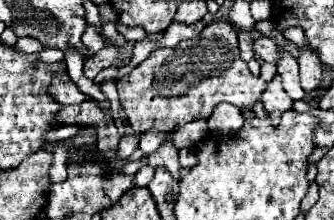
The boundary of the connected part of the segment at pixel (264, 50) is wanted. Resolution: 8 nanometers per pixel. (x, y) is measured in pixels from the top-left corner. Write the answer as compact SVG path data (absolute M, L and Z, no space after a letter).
M268 37L256 39L256 41L254 41L254 51L256 51L264 61L268 61L268 63L278 63L278 59L280 59L280 55L282 55L280 47L278 47L272 39L268 39Z

